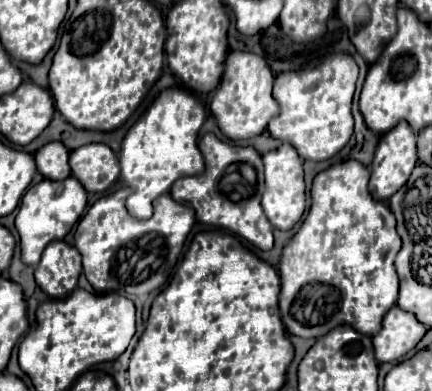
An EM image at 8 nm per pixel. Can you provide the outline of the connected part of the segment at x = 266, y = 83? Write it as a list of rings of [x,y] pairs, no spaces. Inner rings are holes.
[[[231,51],[225,61],[225,73],[215,89],[211,101],[211,113],[217,119],[219,129],[233,141],[251,139],[267,129],[267,123],[279,115],[279,105],[271,95],[273,73],[261,55],[249,51]]]

